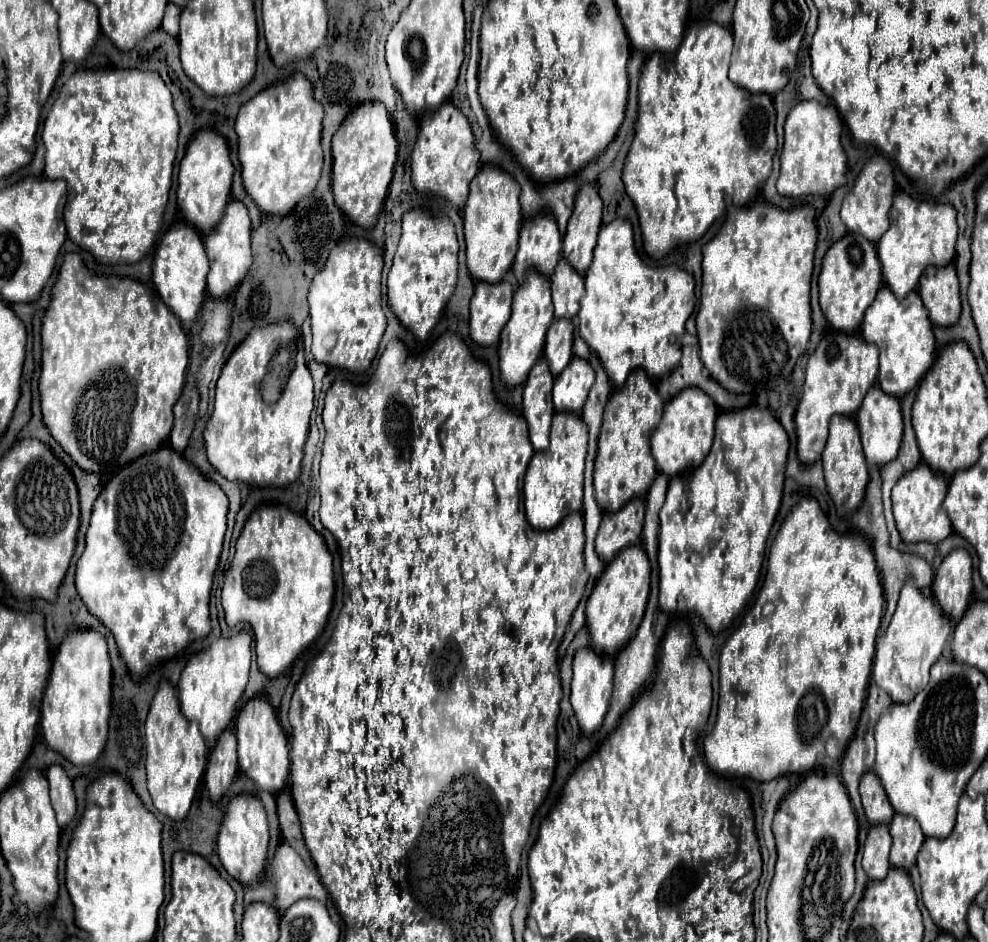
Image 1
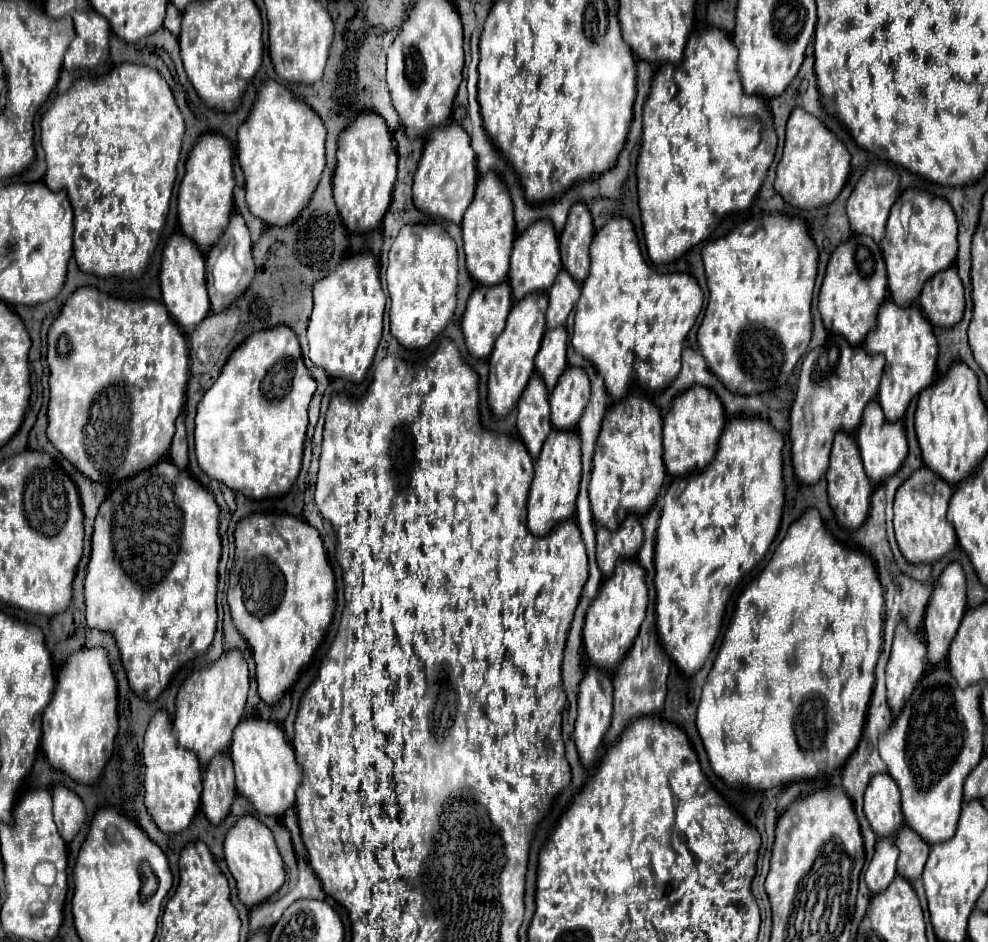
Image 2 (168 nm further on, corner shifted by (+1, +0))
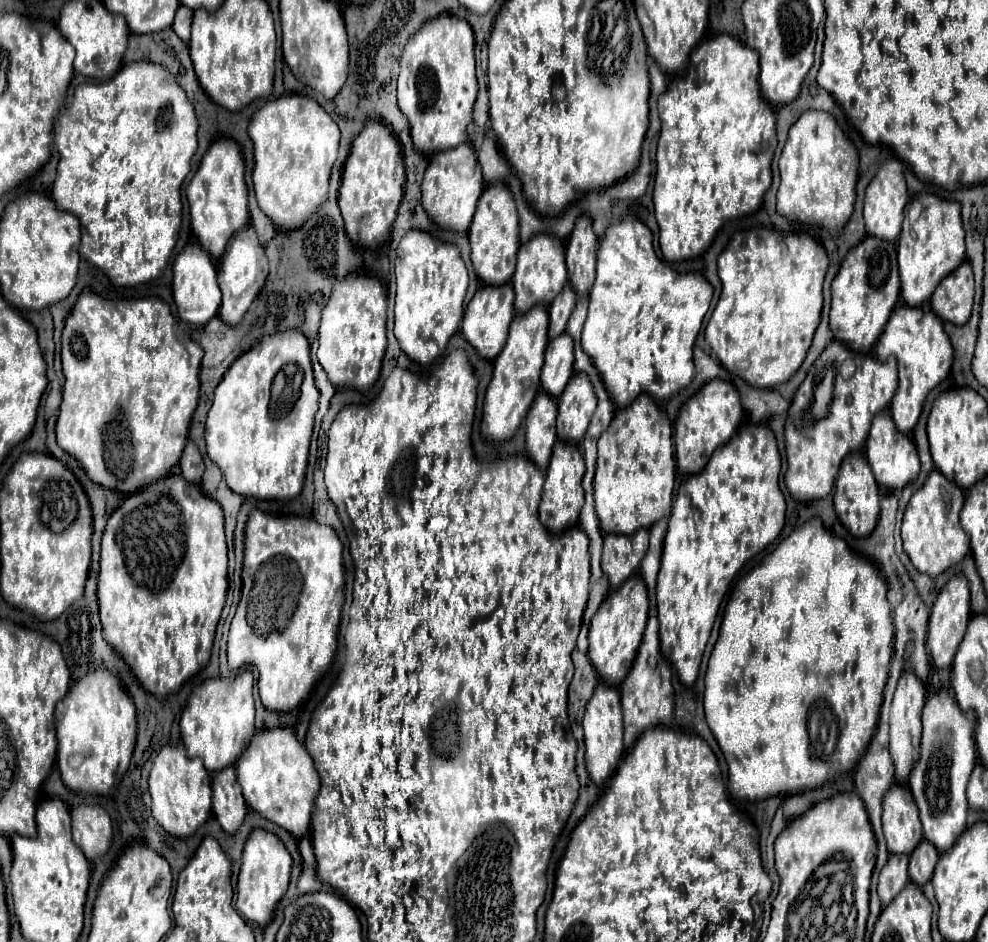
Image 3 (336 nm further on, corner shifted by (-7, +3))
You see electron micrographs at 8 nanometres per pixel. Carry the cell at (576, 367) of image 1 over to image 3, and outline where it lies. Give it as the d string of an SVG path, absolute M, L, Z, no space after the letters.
M576 373L558 399L558 439L564 443L582 443L590 419L596 411L596 395L590 379Z

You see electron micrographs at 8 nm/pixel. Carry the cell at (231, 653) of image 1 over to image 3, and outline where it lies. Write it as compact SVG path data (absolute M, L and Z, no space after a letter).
M244 671L234 681L208 679L188 699L180 719L182 743L190 757L200 757L210 773L216 773L228 765L234 765L244 747L252 741L254 729L254 693L252 673Z

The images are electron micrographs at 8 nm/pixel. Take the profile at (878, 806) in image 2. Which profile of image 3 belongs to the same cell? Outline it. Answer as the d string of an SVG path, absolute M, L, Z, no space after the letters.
M894 785L892 791L886 793L882 825L890 855L910 855L914 847L922 841L918 807L906 787Z

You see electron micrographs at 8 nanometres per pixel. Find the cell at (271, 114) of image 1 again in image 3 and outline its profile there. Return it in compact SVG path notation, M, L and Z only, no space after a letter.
M282 95L258 109L248 133L254 141L254 191L260 209L282 229L298 229L328 195L328 179L338 155L340 131L320 103L306 95Z

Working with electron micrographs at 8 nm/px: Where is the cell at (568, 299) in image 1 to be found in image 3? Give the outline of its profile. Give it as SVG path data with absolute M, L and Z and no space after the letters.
M566 283L564 289L560 291L560 295L550 303L548 307L548 313L550 313L550 325L548 325L548 337L554 339L558 335L564 333L566 329L566 323L568 323L568 317L572 313L576 305L576 293L574 289Z

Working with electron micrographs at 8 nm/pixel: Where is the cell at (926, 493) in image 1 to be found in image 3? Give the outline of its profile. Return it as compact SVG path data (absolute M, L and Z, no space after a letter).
M932 471L926 483L912 495L902 521L902 541L904 553L910 557L912 565L936 579L950 567L958 565L970 551L970 537L960 525L960 511L964 505L964 491L948 481L940 471Z

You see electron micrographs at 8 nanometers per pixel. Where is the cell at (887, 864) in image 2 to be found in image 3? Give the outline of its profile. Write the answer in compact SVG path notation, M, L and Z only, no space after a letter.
M890 855L878 881L878 895L882 905L892 903L894 897L906 887L906 883L908 883L908 855Z

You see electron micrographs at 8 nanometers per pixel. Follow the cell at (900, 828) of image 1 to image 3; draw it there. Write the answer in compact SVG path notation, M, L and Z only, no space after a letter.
M922 839L920 845L914 849L914 853L910 855L910 867L908 867L910 881L918 887L928 883L932 879L936 863L938 863L936 847L928 839Z

